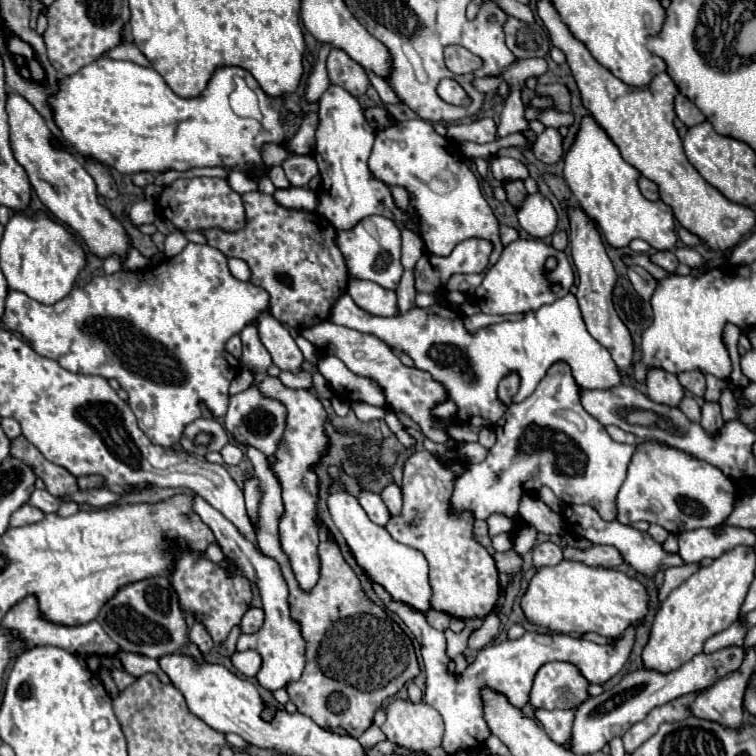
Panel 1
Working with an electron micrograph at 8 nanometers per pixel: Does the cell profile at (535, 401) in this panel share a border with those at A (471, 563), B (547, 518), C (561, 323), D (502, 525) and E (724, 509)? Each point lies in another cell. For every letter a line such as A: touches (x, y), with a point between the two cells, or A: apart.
A: touches (452, 494)
B: touches (518, 505)
C: touches (544, 376)
D: touches (504, 515)
E: touches (623, 482)

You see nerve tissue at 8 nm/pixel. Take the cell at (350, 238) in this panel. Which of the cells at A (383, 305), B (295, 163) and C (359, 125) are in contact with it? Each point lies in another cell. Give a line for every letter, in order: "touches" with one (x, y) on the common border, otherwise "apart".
A: touches (373, 282)
B: apart
C: touches (370, 215)

